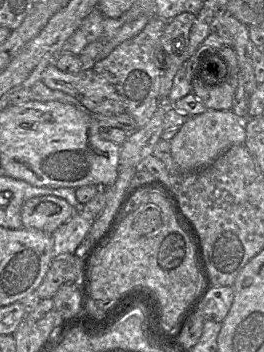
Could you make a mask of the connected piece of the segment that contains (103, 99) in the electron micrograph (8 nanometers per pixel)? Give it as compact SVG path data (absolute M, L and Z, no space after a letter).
M51 63L43 72L41 82L52 90L74 97L89 114L116 115L125 111L114 87L92 68L84 68L78 73L66 73Z

